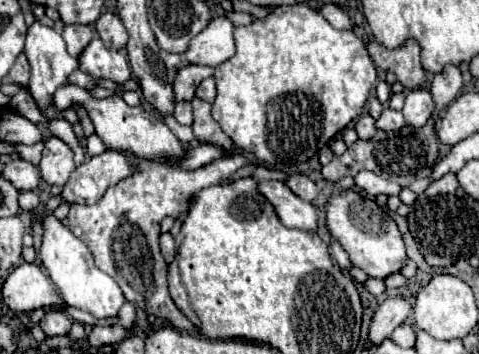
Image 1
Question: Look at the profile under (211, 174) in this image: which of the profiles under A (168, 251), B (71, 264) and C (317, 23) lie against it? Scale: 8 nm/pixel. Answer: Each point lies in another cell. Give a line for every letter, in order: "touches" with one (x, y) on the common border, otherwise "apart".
A: touches (164, 258)
B: touches (95, 263)
C: touches (242, 152)

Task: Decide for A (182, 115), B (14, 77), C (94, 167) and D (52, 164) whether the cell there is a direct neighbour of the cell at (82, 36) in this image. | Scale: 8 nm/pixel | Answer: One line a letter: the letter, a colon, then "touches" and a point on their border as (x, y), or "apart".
A: apart
B: apart
C: apart
D: apart

